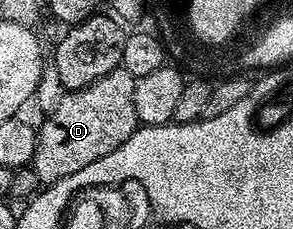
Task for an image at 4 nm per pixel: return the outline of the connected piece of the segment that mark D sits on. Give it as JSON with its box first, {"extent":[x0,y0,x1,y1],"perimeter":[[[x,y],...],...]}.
{"extent":[32,67,140,186],"perimeter":[[[118,67],[116,70],[104,74],[104,78],[96,78],[96,82],[92,82],[88,86],[61,93],[63,96],[59,98],[58,105],[54,108],[54,117],[44,121],[42,128],[40,124],[37,129],[38,141],[32,167],[42,186],[55,184],[60,178],[68,178],[68,174],[76,174],[76,170],[81,170],[83,166],[96,162],[96,158],[104,158],[104,154],[112,154],[112,150],[116,150],[116,146],[128,142],[130,135],[140,126],[136,106],[132,102],[134,81],[134,76],[128,74],[128,70]]]}

